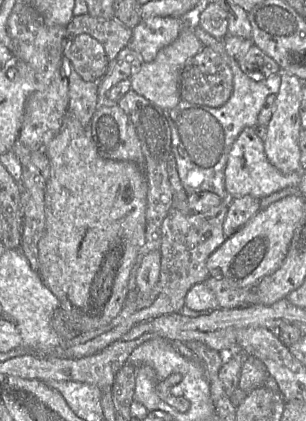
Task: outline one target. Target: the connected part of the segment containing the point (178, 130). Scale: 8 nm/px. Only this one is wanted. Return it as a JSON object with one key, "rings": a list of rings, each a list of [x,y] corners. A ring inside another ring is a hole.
{"rings":[[[194,22],[194,31],[204,47],[210,47],[226,61],[233,73],[233,91],[228,101],[220,107],[209,107],[181,100],[174,108],[163,109],[171,131],[172,154],[175,158],[177,172],[180,181],[187,194],[209,191],[217,194],[222,200],[227,201],[229,194],[225,189],[225,167],[230,149],[245,127],[254,127],[258,124],[259,113],[270,94],[279,92],[281,76],[279,73],[272,74],[262,81],[249,78],[240,68],[239,62],[226,53],[223,39],[217,39],[199,27]]]}

